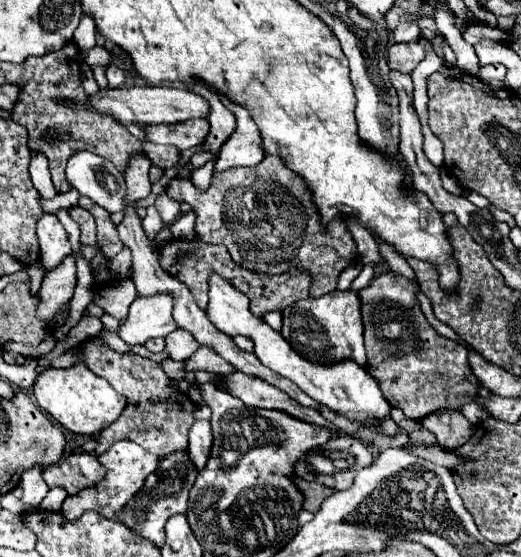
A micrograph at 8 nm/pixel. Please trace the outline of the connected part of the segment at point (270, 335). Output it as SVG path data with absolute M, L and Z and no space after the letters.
M210 274L208 280L208 308L206 308L206 316L208 320L222 330L226 336L246 336L254 342L254 354L260 358L260 362L264 362L264 366L268 366L272 372L290 378L294 384L300 386L302 392L306 392L310 398L314 398L316 402L328 406L334 412L346 414L348 418L356 418L360 422L364 422L366 418L386 418L390 416L390 404L388 400L380 394L380 386L376 386L376 380L366 372L366 368L358 366L352 360L340 360L336 364L314 364L306 358L302 358L296 350L292 350L292 346L284 340L284 336L280 332L276 332L270 324L266 324L264 318L254 316L250 312L250 300L246 294L242 294L240 290L236 290L226 278L222 278L220 274Z

